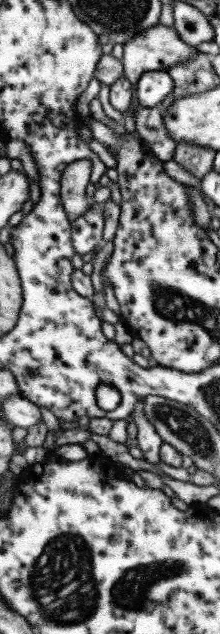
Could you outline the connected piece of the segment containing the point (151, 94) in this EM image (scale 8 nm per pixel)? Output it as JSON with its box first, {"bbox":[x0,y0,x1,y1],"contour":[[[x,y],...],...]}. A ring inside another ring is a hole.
{"bbox":[136,71,174,108],"contour":[[[166,71],[144,72],[136,83],[138,104],[146,108],[160,105],[172,90],[174,90],[174,81]]]}

